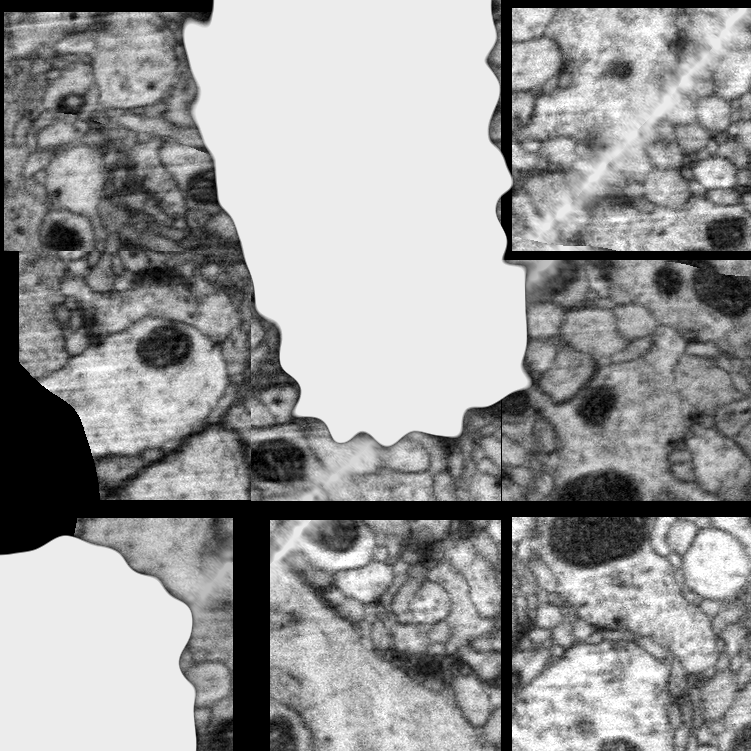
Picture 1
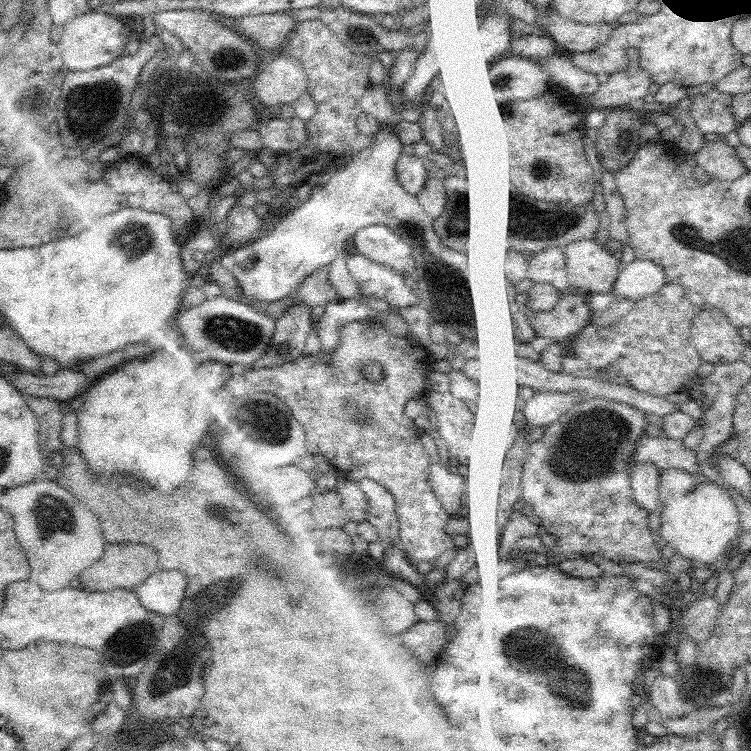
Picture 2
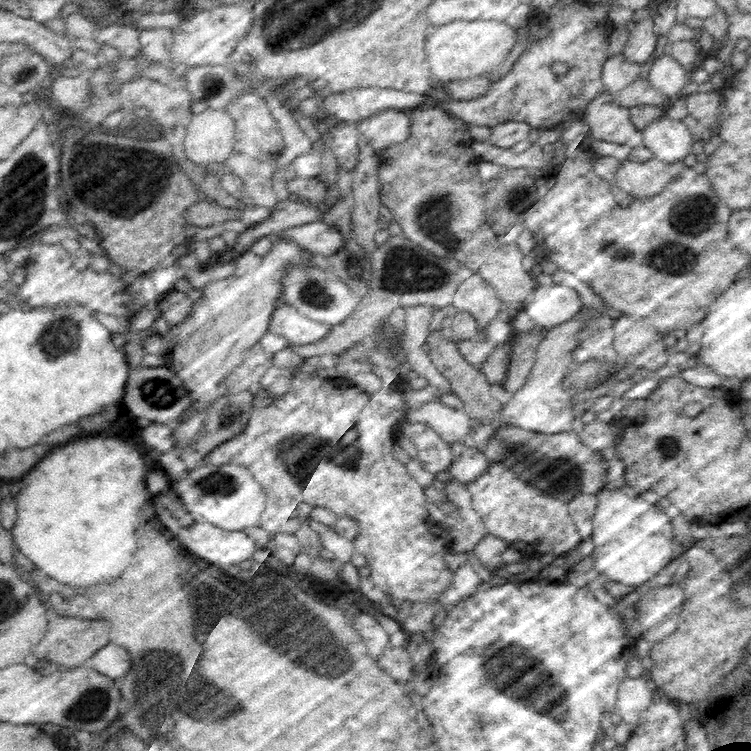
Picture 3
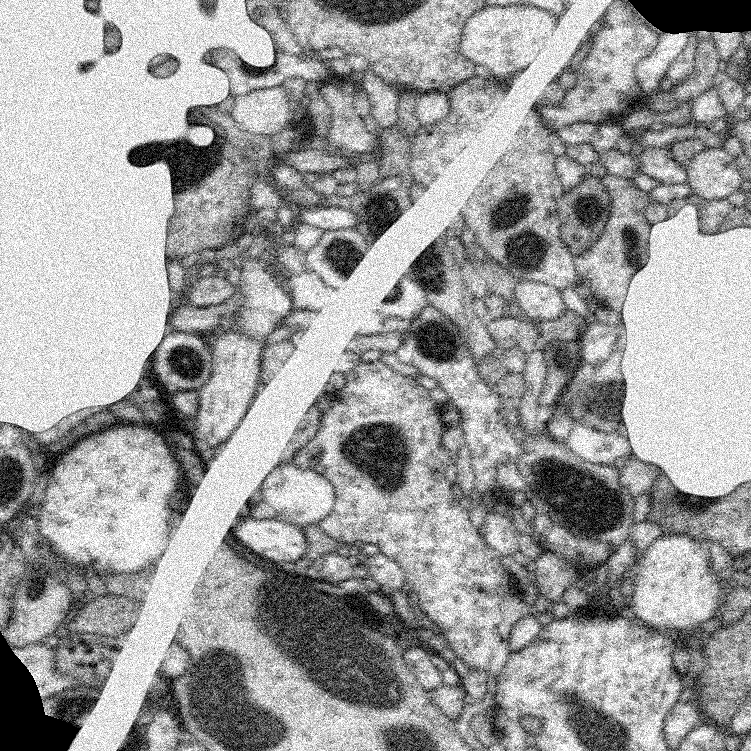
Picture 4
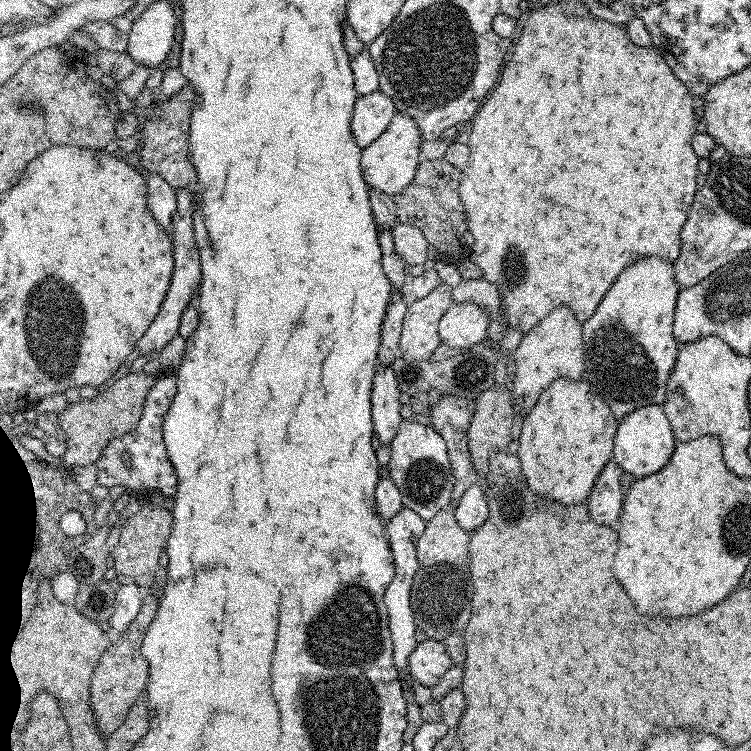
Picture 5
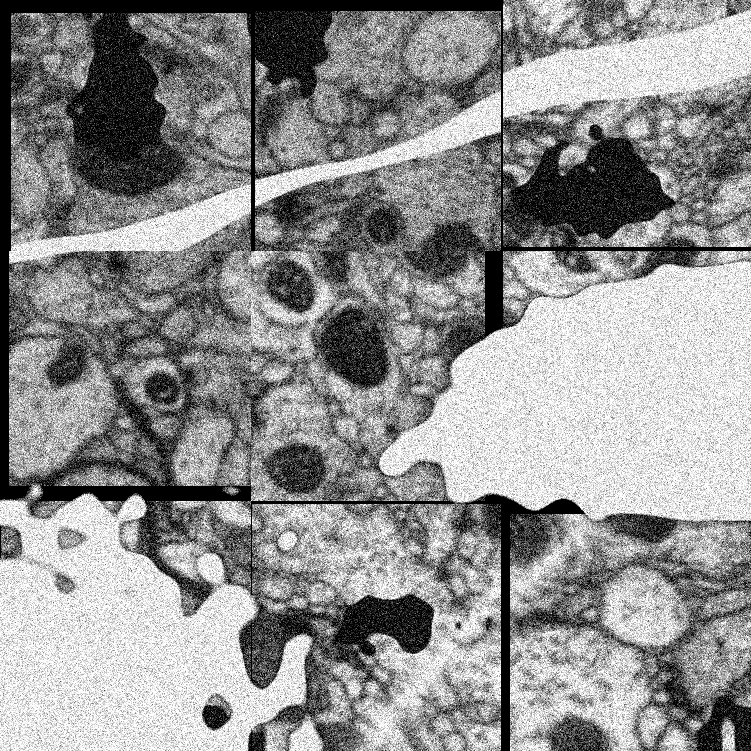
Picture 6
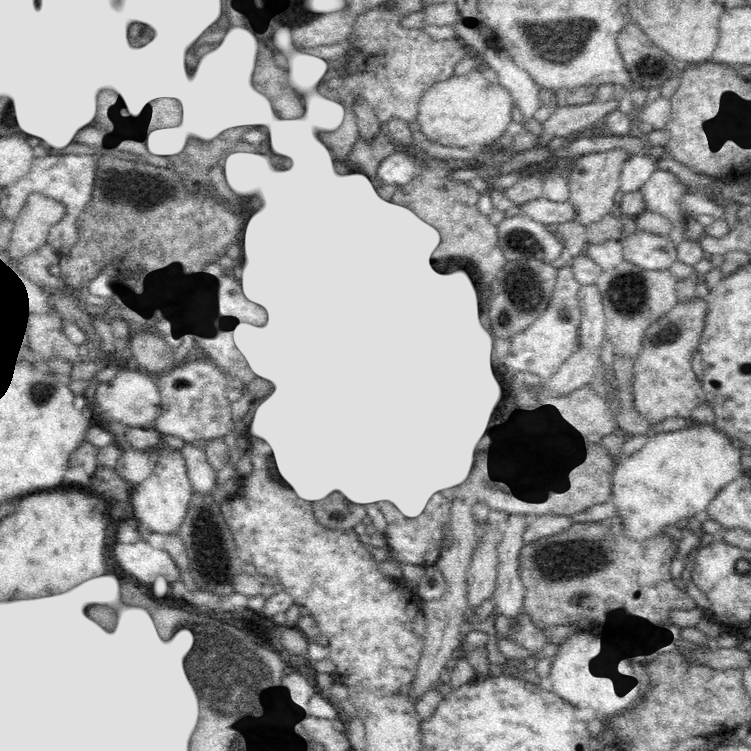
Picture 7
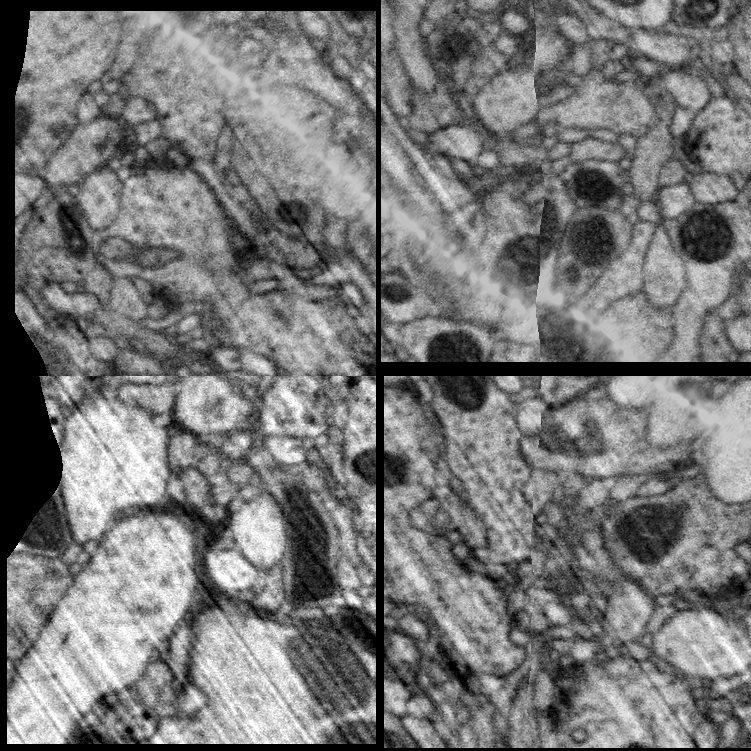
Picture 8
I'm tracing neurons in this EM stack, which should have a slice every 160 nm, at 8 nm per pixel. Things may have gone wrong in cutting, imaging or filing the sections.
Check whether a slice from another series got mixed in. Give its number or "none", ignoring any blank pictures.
5

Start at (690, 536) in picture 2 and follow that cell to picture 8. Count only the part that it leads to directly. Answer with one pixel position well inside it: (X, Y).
(705, 644)

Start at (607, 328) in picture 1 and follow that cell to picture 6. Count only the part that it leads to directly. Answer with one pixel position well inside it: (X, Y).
(438, 296)

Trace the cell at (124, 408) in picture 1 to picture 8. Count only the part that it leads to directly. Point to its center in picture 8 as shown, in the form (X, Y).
(112, 459)

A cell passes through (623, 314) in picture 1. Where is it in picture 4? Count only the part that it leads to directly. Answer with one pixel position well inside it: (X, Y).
(598, 342)

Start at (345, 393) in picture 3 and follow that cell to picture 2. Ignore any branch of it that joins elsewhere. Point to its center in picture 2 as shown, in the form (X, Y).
(357, 423)

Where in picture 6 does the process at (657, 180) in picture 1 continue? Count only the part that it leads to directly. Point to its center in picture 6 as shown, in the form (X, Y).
(629, 232)

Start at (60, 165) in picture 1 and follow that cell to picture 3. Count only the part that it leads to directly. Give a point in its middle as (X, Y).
(0, 132)

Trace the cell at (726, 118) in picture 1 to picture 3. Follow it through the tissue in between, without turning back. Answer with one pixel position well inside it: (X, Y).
(667, 77)

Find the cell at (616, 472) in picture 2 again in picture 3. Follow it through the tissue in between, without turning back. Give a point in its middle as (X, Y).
(529, 520)

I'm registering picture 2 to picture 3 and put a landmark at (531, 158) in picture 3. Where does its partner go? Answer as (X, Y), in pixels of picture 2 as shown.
(642, 117)

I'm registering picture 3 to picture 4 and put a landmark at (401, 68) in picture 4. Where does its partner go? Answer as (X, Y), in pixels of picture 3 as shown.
(351, 88)

